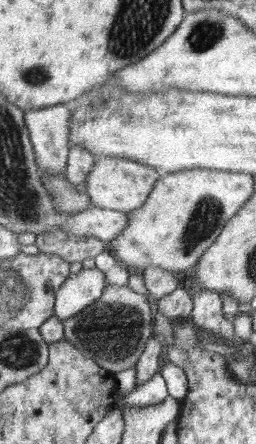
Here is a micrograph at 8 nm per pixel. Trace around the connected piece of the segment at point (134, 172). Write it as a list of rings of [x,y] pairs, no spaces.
[[[100,157],[96,162],[96,166],[88,174],[86,181],[87,193],[92,197],[92,204],[94,206],[129,213],[144,206],[148,201],[152,190],[155,189],[160,174],[154,167],[148,167],[134,159]]]

